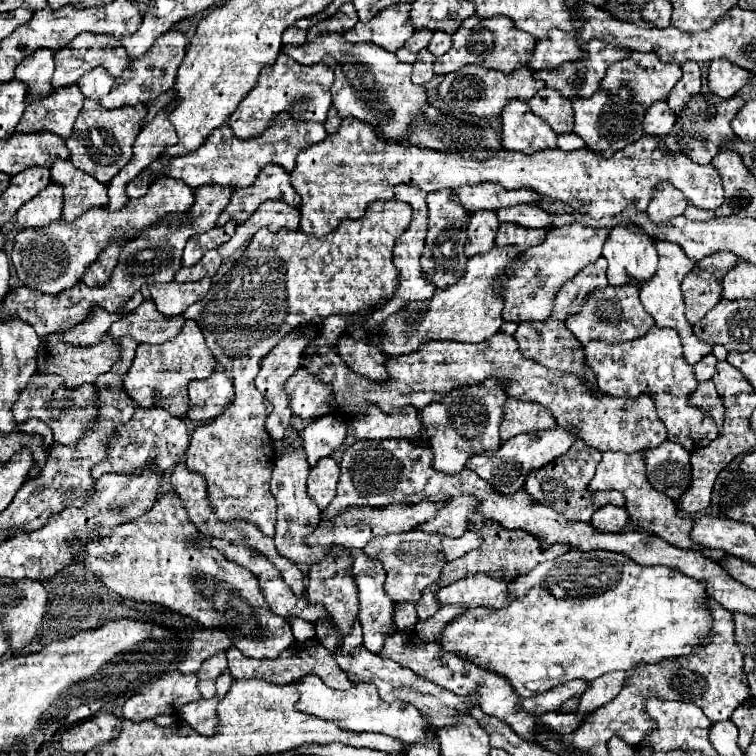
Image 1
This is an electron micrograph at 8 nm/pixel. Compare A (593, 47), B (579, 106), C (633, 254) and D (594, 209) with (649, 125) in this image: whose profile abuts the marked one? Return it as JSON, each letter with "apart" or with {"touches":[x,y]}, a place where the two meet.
{"A":"apart","B":{"touches":[642,122]},"C":"apart","D":{"touches":[654,135]}}

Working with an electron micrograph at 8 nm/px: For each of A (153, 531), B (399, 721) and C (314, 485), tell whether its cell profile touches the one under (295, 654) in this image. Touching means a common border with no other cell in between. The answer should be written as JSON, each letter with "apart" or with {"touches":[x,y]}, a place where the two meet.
{"A":{"touches":[262,658]},"B":{"touches":[324,682]},"C":"apart"}

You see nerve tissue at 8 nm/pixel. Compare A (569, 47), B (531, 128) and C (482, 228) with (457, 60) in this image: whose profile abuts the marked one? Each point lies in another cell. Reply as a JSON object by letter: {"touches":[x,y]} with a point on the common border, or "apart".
{"A":{"touches":[532,53]},"B":"apart","C":"apart"}

